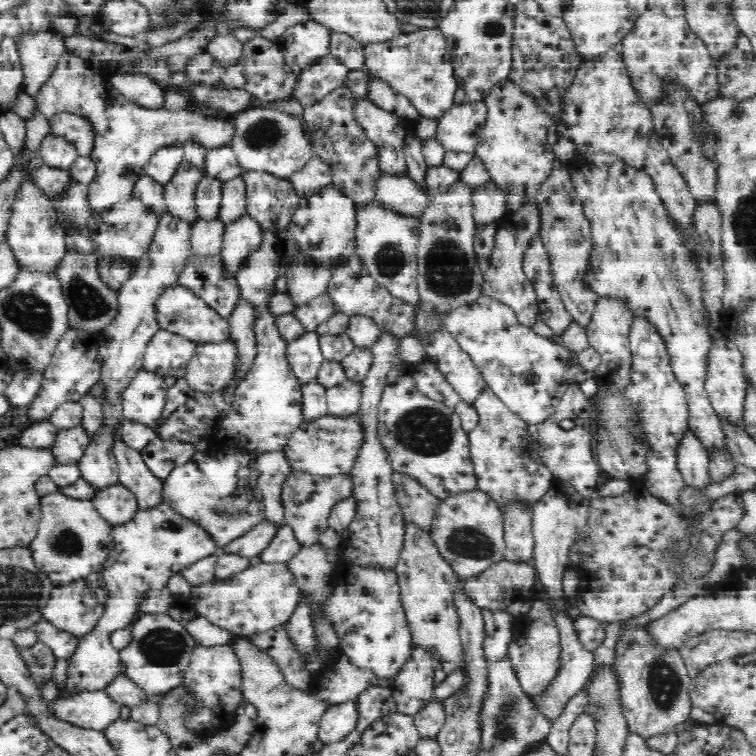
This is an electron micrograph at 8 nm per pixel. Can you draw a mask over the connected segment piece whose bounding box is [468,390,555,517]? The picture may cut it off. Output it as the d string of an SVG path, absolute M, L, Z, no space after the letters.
M490 390L479 398L475 410L479 420L476 428L468 433L468 439L479 491L496 505L502 517L507 516L511 507L533 512L555 485L552 476L533 460L537 453L534 428L508 410Z

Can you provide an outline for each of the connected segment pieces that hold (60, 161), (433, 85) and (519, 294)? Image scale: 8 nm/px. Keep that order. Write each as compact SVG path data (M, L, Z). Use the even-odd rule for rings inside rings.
M54 134L45 136L40 141L38 151L43 156L45 164L62 170L70 170L81 157L74 141Z
M421 28L404 32L404 36L388 44L364 46L365 71L373 80L387 84L392 90L404 95L428 118L439 118L455 104L460 79L456 77L451 50L446 39L437 29Z
M526 202L519 210L508 211L497 223L493 247L483 274L484 292L489 299L508 305L524 328L534 328L540 316L539 296L534 281L524 272L524 256L531 244L542 234L543 220L540 208Z

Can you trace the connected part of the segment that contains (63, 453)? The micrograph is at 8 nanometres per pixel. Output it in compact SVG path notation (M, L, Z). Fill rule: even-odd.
M83 424L74 428L60 430L56 443L53 445L60 464L78 463L84 450L90 444L91 436L87 434Z

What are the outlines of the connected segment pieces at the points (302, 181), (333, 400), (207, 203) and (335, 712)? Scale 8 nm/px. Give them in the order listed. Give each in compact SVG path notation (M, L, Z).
M314 156L300 172L290 176L289 181L293 184L298 197L311 198L324 188L333 186L334 171L328 161Z
M346 379L346 382L326 389L327 412L330 415L347 417L359 413L362 407L364 385L361 381Z
M206 174L196 188L196 205L200 218L204 220L218 219L222 209L224 183Z
M357 701L328 705L319 722L319 739L324 744L334 743L356 730L360 720Z

